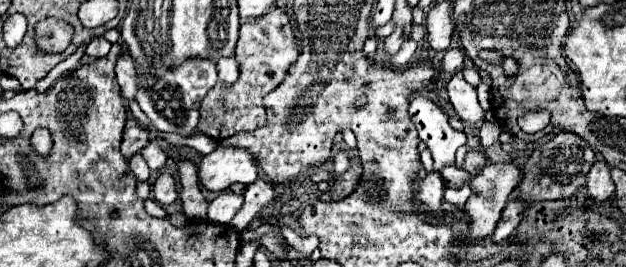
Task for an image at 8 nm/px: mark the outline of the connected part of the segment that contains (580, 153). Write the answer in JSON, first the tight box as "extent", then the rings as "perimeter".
{"extent":[512,133,594,205],"perimeter":[[[558,133],[540,149],[536,149],[522,167],[522,179],[514,189],[512,197],[532,205],[548,199],[568,199],[578,189],[586,187],[586,175],[594,163],[594,151],[576,133]]]}

